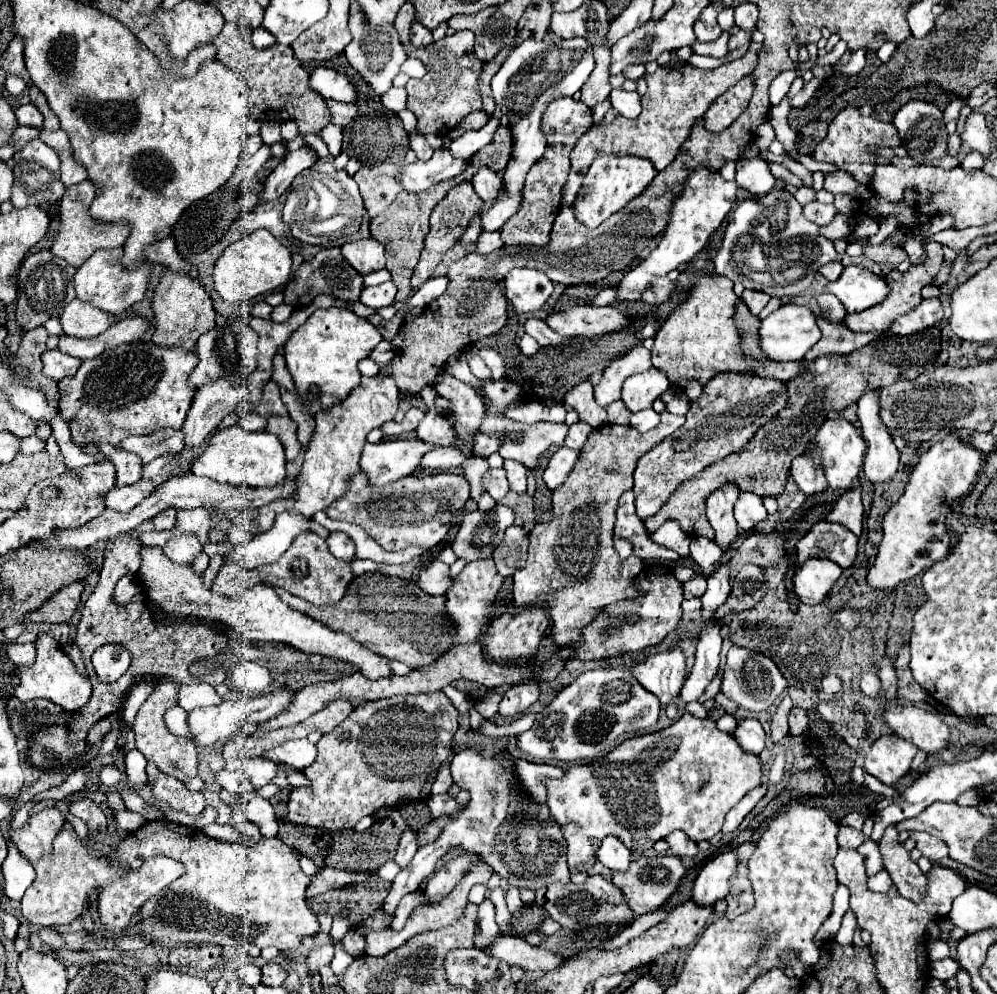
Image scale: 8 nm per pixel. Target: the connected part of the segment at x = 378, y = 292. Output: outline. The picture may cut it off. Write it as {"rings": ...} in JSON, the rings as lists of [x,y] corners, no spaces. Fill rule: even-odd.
{"rings":[[[384,282],[378,286],[366,286],[360,294],[360,302],[364,306],[370,306],[374,310],[384,308],[384,306],[392,306],[396,298],[396,286],[394,282]]]}

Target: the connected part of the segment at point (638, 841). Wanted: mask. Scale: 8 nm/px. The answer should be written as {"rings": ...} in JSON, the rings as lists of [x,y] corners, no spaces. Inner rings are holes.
{"rings":[[[684,714],[672,726],[626,740],[602,760],[588,766],[572,766],[562,780],[550,780],[546,784],[550,814],[562,826],[568,842],[568,866],[570,870],[588,870],[596,858],[602,838],[608,834],[616,834],[630,850],[636,852],[652,848],[656,840],[666,838],[674,830],[684,830],[694,842],[710,840],[720,832],[726,812],[762,782],[760,776],[760,758],[744,752],[734,736],[720,732],[716,722],[710,718],[700,720],[692,714]]]}

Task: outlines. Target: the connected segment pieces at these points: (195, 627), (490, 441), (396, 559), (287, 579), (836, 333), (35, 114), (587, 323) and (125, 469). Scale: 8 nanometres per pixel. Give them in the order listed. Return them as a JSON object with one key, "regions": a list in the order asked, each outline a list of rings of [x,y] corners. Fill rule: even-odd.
{"regions":[[[[120,536],[112,542],[108,542],[104,552],[104,566],[100,570],[99,582],[90,594],[90,598],[84,604],[82,620],[76,628],[74,642],[82,652],[82,660],[86,664],[90,682],[92,682],[92,696],[84,708],[80,708],[76,714],[72,714],[70,722],[70,740],[86,740],[88,730],[92,724],[102,720],[104,716],[118,712],[130,692],[130,688],[142,680],[160,680],[160,678],[176,678],[182,684],[200,684],[208,682],[212,686],[218,686],[226,680],[226,668],[218,662],[218,656],[226,648],[226,636],[212,630],[204,624],[192,624],[192,622],[160,622],[154,618],[146,602],[128,602],[128,604],[116,604],[112,600],[114,587],[124,575],[136,574],[140,568],[140,550],[142,544],[134,536]],[[102,644],[122,644],[128,648],[132,656],[130,668],[116,680],[114,684],[102,682],[92,666],[92,652],[98,650]]],[[[476,432],[472,438],[474,438],[476,452],[482,452],[482,456],[490,456],[492,452],[496,452],[500,442],[502,442],[502,436],[492,436],[490,438],[490,436],[482,434],[482,432]]],[[[318,512],[314,516],[314,520],[320,526],[324,526],[328,532],[344,532],[350,540],[354,540],[356,558],[368,558],[368,560],[374,560],[374,562],[388,562],[388,564],[402,564],[402,562],[410,562],[412,558],[420,557],[426,552],[421,548],[406,548],[402,552],[386,552],[374,540],[370,540],[368,534],[362,528],[358,528],[350,522],[330,520],[324,512]]],[[[310,532],[310,534],[300,534],[278,562],[270,564],[270,566],[260,566],[258,570],[250,570],[250,572],[246,572],[246,576],[254,582],[280,586],[280,588],[288,590],[290,594],[304,598],[316,606],[324,606],[324,604],[334,604],[344,596],[344,590],[346,590],[348,582],[352,580],[352,570],[350,570],[348,562],[336,560],[328,552],[324,538]]],[[[818,314],[818,326],[822,330],[822,338],[806,352],[806,360],[814,360],[822,354],[848,354],[848,352],[858,350],[858,346],[862,348],[864,344],[872,342],[874,338],[890,334],[890,332],[882,332],[882,334],[876,334],[876,332],[862,332],[862,334],[850,332],[842,324],[828,322],[822,314]]],[[[26,104],[26,106],[20,106],[16,110],[16,118],[18,118],[18,124],[20,126],[30,126],[30,128],[42,128],[42,114],[36,110],[34,104]]],[[[574,306],[564,312],[550,314],[546,324],[562,336],[598,336],[630,324],[630,318],[614,306]]],[[[110,444],[97,445],[97,448],[110,456],[112,464],[116,466],[116,486],[128,486],[142,478],[142,460],[136,454],[116,450]]]]}

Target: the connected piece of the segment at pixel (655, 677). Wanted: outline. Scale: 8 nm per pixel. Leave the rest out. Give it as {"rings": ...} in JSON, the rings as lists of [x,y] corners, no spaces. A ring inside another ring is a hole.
{"rings":[[[670,648],[666,652],[652,654],[644,662],[634,666],[632,674],[638,678],[638,682],[648,686],[648,690],[654,690],[662,706],[666,706],[680,694],[680,688],[684,684],[686,678],[684,654],[680,648]]]}

